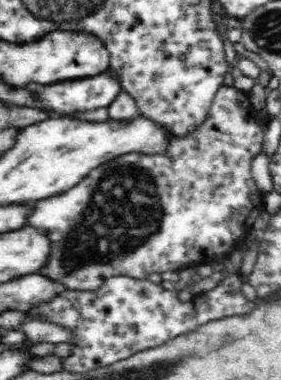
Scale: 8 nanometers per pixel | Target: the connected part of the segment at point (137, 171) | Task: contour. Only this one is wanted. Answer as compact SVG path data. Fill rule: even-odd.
M221 84L213 95L213 100L207 118L204 123L196 131L190 133L188 137L174 137L172 134L163 134L165 146L160 150L134 150L128 153L116 154L110 161L104 161L102 165L96 165L94 169L90 169L90 173L86 177L82 177L78 181L78 185L74 185L72 189L68 189L66 193L58 195L58 197L46 198L40 203L36 203L30 213L24 219L24 227L36 229L40 231L46 241L48 241L48 257L39 267L38 273L42 273L44 277L48 277L50 281L64 285L68 289L75 290L93 290L96 289L102 281L112 276L127 275L135 278L146 278L150 273L162 273L164 271L179 272L186 265L193 262L208 262L217 255L226 255L232 249L240 246L242 239L252 228L252 224L258 215L264 211L260 199L256 197L256 186L254 185L250 162L255 153L262 147L262 136L265 128L262 127L262 111L254 108L252 99L250 99L250 90L241 90L236 86Z

